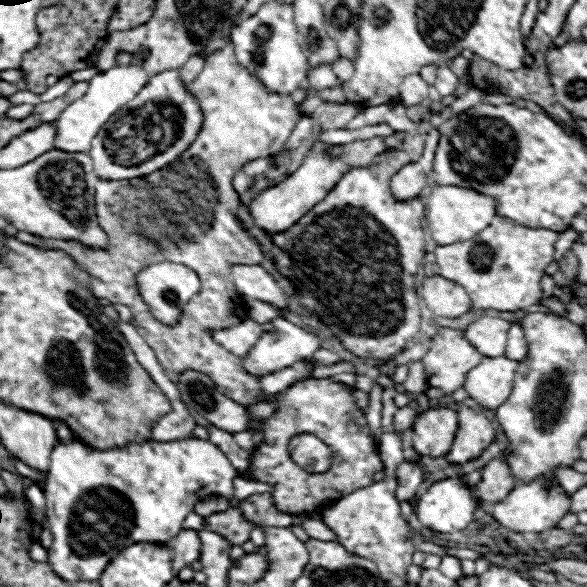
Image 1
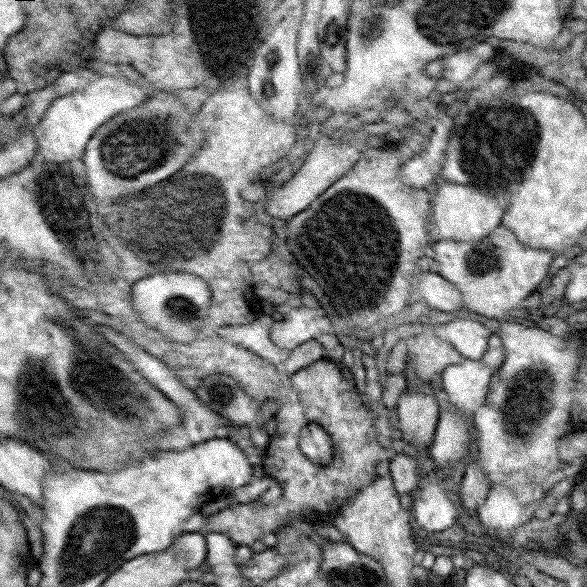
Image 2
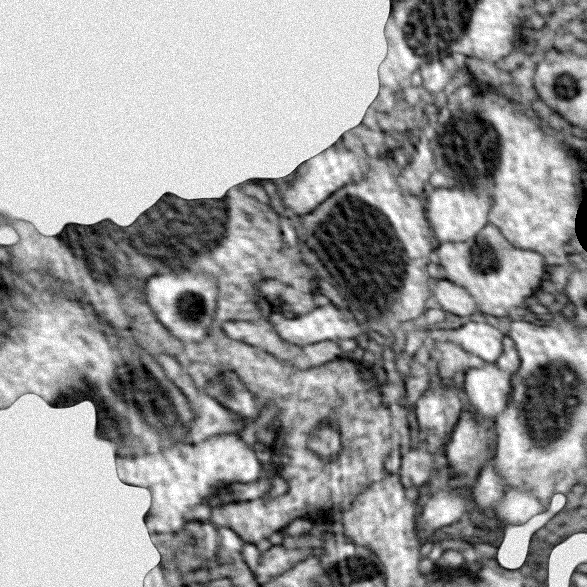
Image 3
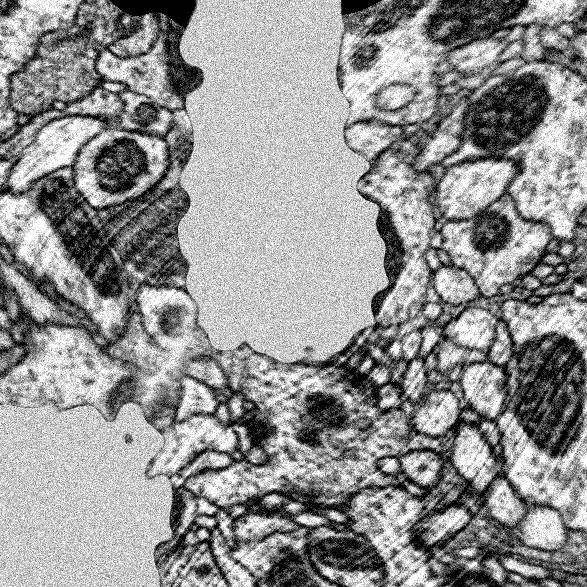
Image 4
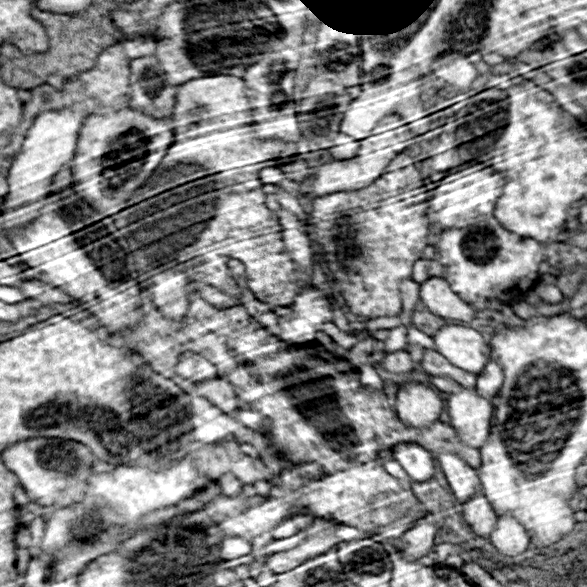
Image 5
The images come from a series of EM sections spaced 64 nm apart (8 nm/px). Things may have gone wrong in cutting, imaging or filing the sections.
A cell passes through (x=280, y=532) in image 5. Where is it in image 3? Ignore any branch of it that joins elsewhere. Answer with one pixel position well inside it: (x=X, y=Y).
(x=301, y=526)

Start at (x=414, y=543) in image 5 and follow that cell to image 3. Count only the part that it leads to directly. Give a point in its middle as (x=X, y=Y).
(x=443, y=509)

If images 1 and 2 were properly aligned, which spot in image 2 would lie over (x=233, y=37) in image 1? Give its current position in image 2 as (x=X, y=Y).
(x=248, y=64)

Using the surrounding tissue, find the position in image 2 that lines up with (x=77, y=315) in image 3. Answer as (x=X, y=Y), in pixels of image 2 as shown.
(x=50, y=309)

